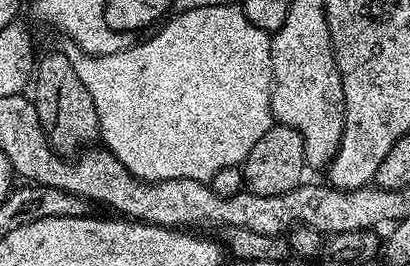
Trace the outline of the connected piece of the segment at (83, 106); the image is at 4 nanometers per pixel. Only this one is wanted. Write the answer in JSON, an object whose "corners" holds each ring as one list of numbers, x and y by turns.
{"corners":[[63,50,52,51,41,59,39,56,34,67,34,85,35,83,36,88,30,91,30,98,36,106,44,136,57,155,75,156,100,139,98,109,94,109,94,100,90,98,90,93,86,93,86,85,82,85,78,69,74,69,72,62,64,56]]}

